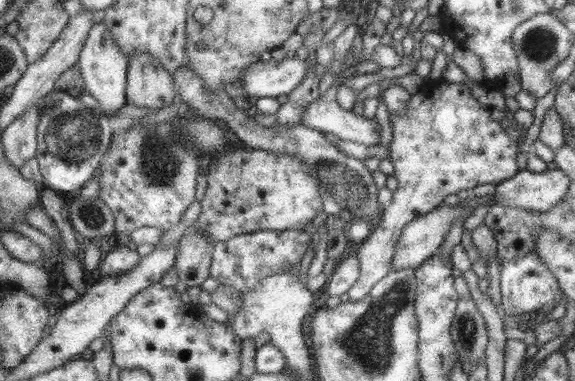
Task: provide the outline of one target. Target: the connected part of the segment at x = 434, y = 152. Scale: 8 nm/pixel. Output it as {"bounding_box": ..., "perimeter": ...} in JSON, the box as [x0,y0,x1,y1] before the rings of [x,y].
{"bounding_box":[346,80,519,301],"perimeter":[[[432,80],[424,83],[421,90],[417,90],[414,95],[410,95],[405,117],[389,115],[391,141],[389,141],[388,159],[393,164],[394,177],[398,184],[392,191],[392,200],[384,206],[377,224],[373,226],[365,241],[352,247],[359,260],[359,277],[346,291],[350,301],[365,297],[371,287],[391,270],[390,265],[396,250],[397,238],[409,221],[439,206],[443,203],[445,195],[455,194],[461,189],[470,192],[476,185],[484,183],[498,184],[519,172],[515,161],[518,153],[517,142],[509,139],[503,122],[491,120],[490,110],[479,105],[465,84],[461,82],[444,84]]]}

